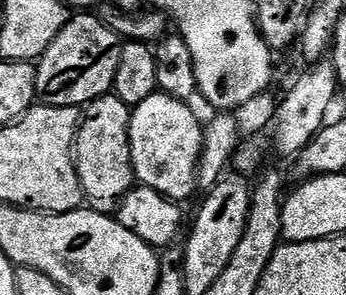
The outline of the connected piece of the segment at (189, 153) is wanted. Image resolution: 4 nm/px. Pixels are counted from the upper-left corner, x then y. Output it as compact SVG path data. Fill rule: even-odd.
M160 93L147 97L132 108L129 126L131 161L136 182L142 187L155 189L165 199L182 201L199 187L201 147L205 144L203 123L197 120L189 103Z

